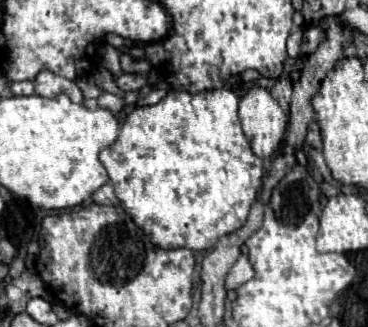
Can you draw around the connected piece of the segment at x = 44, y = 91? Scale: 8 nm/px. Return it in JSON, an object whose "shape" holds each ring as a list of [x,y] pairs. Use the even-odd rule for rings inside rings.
{"shape":[[[42,70],[42,72],[38,72],[38,76],[34,78],[34,94],[38,94],[38,96],[54,98],[54,96],[58,96],[58,94],[62,94],[62,92],[68,94],[70,100],[76,102],[76,104],[80,104],[80,102],[84,100],[80,88],[78,88],[72,80],[68,80],[68,78],[64,78],[64,76],[58,76],[58,74],[52,74],[52,72],[48,72],[48,70]]]}

